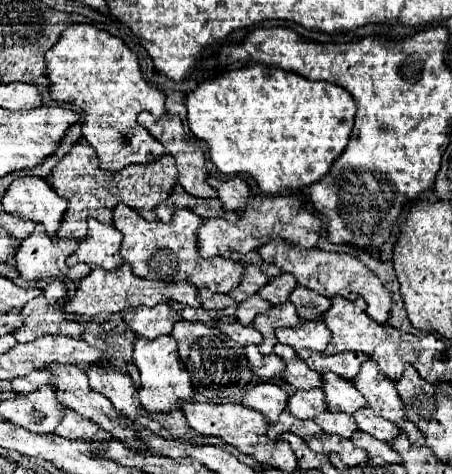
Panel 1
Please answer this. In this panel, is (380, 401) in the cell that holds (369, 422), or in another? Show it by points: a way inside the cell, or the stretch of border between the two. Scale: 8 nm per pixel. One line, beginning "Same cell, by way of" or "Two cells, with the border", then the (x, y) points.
Two cells, with the border (369, 407), (372, 408), (372, 410), (374, 410), (374, 412), (378, 416), (385, 418), (389, 422), (397, 424), (401, 432)

